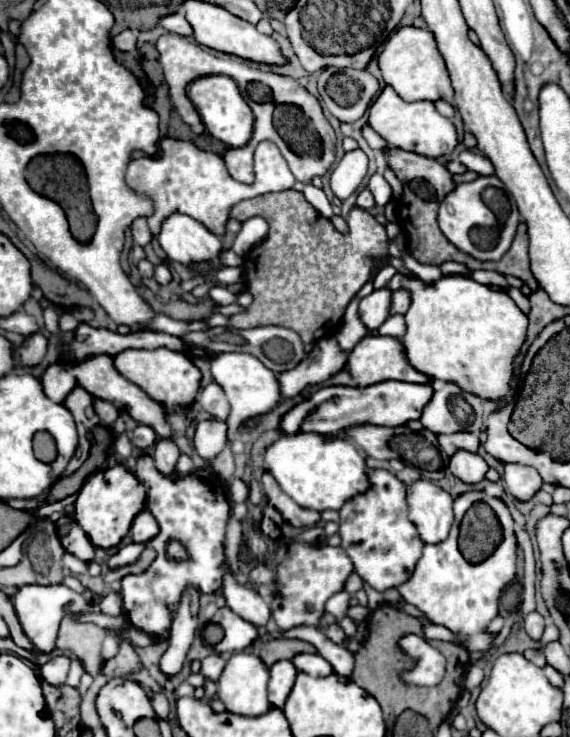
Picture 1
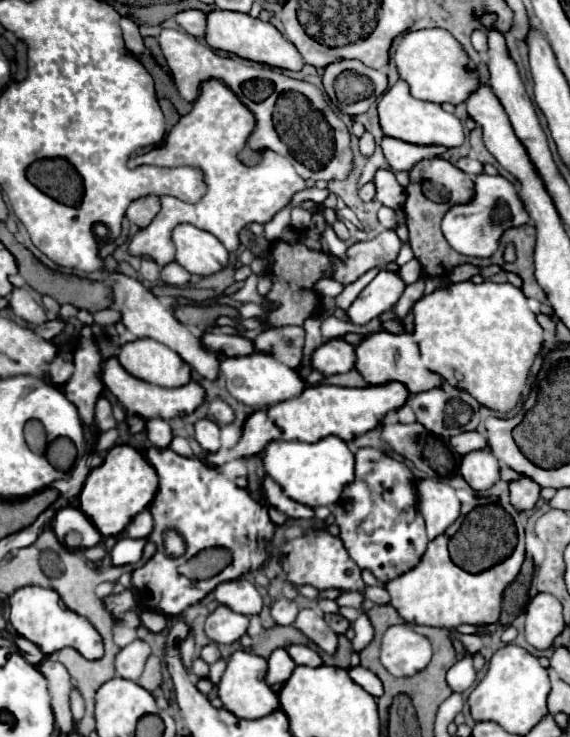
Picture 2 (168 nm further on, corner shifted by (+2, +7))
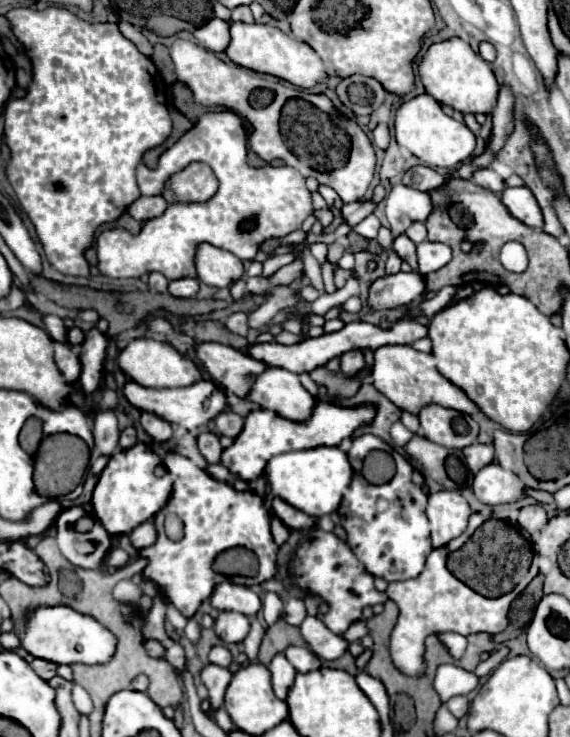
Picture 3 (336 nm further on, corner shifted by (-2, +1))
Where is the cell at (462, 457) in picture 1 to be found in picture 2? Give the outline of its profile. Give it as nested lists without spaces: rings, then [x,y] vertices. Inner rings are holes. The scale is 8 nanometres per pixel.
[[[485,449],[477,453],[469,453],[461,459],[459,473],[473,489],[483,491],[499,481],[499,461]]]

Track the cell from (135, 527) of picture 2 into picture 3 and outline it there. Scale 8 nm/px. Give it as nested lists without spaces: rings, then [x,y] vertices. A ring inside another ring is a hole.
[[[145,521],[139,527],[135,527],[129,533],[129,539],[131,539],[131,543],[133,543],[135,549],[145,549],[145,547],[153,545],[157,541],[157,529],[155,529],[153,521]]]

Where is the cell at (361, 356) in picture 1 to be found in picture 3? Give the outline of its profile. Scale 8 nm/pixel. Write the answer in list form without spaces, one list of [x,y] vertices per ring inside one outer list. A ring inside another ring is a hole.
[[[385,345],[373,353],[371,367],[371,383],[381,391],[387,399],[391,399],[399,409],[417,413],[421,407],[429,403],[439,403],[449,409],[457,409],[461,413],[475,413],[475,403],[453,383],[449,383],[435,367],[435,357],[431,353],[423,353],[413,349],[411,345]]]

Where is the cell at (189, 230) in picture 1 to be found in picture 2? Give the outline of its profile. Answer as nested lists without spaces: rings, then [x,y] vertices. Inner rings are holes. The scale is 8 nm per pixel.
[[[177,225],[173,243],[177,247],[177,263],[193,275],[209,277],[229,265],[229,251],[223,243],[215,235],[193,225]]]

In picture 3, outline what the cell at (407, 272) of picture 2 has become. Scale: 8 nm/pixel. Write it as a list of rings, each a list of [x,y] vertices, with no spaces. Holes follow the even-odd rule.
[[[423,241],[417,245],[417,263],[419,263],[419,273],[427,275],[431,271],[441,269],[451,261],[451,249],[445,243],[431,243]]]

